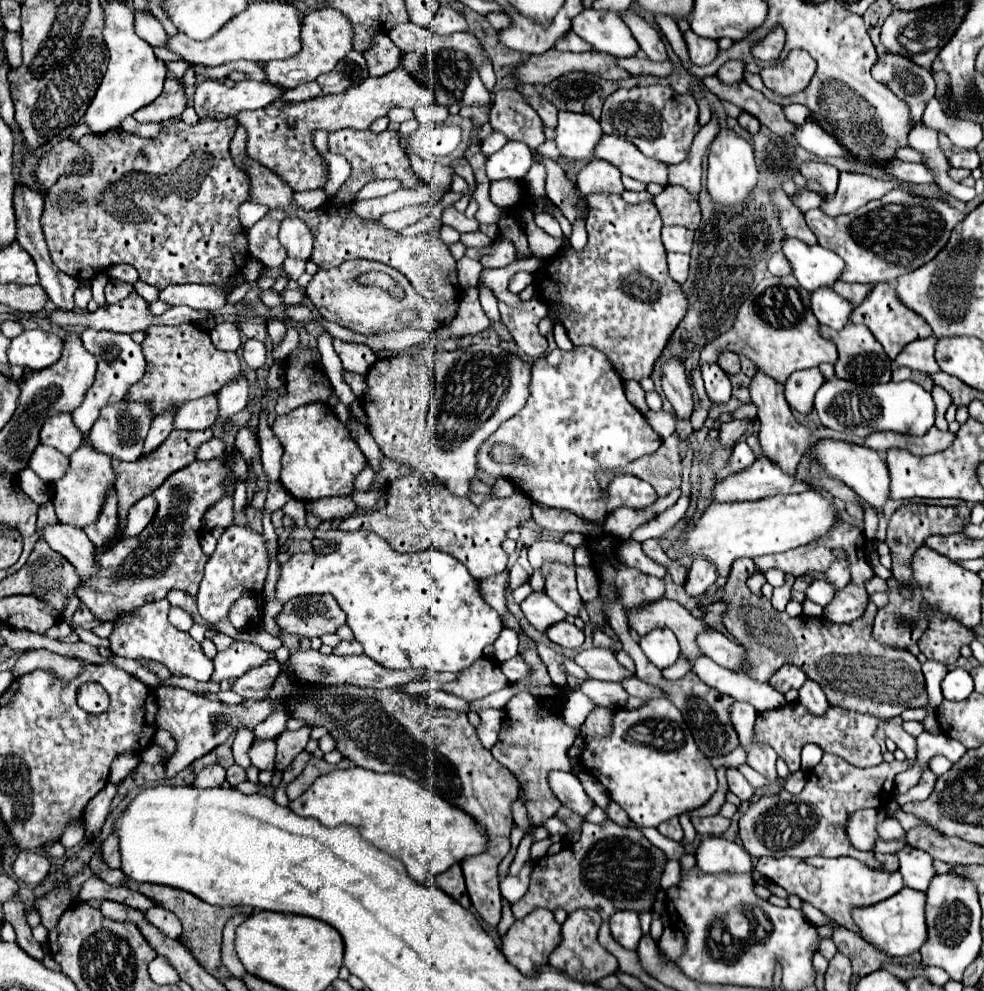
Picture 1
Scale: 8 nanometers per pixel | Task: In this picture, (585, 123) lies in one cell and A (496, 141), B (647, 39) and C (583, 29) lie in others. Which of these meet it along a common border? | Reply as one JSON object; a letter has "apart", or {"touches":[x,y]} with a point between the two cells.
{"A":"apart","B":"apart","C":"apart"}

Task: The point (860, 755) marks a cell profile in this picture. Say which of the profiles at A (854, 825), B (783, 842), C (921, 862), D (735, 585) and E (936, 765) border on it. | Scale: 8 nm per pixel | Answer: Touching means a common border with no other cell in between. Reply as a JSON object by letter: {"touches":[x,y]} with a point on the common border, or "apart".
{"A":"apart","B":{"touches":[851,763]},"C":"apart","D":{"touches":[858,712]},"E":"apart"}

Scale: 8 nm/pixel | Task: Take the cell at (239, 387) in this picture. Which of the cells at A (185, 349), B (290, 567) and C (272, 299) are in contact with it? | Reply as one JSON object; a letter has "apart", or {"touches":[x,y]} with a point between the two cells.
{"A":{"touches":[228,382]},"B":"apart","C":"apart"}

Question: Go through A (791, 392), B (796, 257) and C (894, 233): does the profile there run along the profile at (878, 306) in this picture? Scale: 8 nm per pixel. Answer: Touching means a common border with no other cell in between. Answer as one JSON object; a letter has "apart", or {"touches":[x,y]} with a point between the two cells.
{"A":"apart","B":"apart","C":{"touches":[883,282]}}

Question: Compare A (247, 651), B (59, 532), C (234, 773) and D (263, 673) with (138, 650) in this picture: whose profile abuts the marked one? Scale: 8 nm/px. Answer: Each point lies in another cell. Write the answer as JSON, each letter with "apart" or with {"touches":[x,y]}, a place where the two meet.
{"A":{"touches":[213,670]},"B":"apart","C":"apart","D":"apart"}

